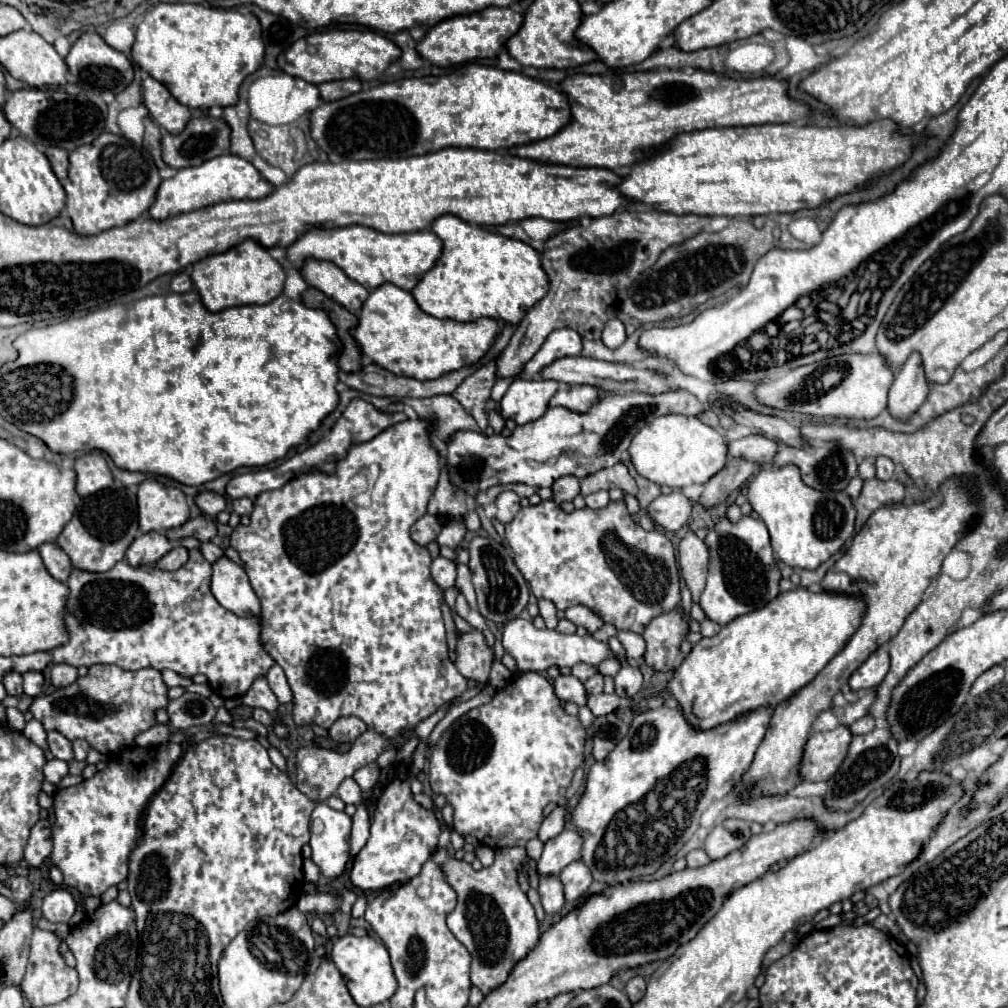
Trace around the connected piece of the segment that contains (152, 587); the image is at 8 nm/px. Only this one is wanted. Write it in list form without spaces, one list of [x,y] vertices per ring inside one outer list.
[[[189,550],[187,564],[173,572],[163,572],[155,566],[133,568],[123,560],[117,562],[109,572],[81,572],[79,568],[73,568],[67,580],[71,594],[65,608],[65,624],[71,638],[65,646],[51,650],[51,656],[57,664],[63,662],[75,668],[89,668],[93,664],[117,664],[125,670],[169,668],[181,676],[205,674],[217,696],[225,700],[243,696],[257,678],[267,674],[273,662],[259,640],[259,618],[239,618],[233,612],[221,608],[209,590],[209,580],[211,564],[201,556],[199,550]]]

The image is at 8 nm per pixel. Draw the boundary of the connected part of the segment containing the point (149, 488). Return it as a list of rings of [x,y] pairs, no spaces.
[[[145,480],[137,492],[141,532],[167,532],[189,520],[189,504],[181,490],[163,486],[157,480]]]

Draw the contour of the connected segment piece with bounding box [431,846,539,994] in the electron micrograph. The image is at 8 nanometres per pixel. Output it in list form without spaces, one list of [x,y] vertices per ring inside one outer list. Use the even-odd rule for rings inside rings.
[[[521,846],[497,848],[495,862],[479,872],[463,860],[449,858],[445,850],[433,852],[431,858],[443,868],[443,872],[447,872],[447,882],[457,892],[457,906],[447,916],[447,926],[473,958],[471,984],[483,994],[489,994],[507,980],[513,964],[535,948],[539,940],[535,910],[527,900],[527,894],[517,884],[517,868],[527,858],[527,852]]]

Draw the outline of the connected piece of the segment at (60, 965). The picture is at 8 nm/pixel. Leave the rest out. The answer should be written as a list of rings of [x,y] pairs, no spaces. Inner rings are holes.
[[[35,928],[33,940],[31,940],[31,956],[29,956],[27,972],[21,982],[21,992],[31,1002],[31,1006],[59,1004],[61,1000],[67,1000],[73,992],[77,992],[77,984],[79,984],[77,970],[69,968],[65,964],[61,952],[59,952],[59,944],[61,944],[61,940],[57,938],[57,934],[53,934],[49,930]]]

